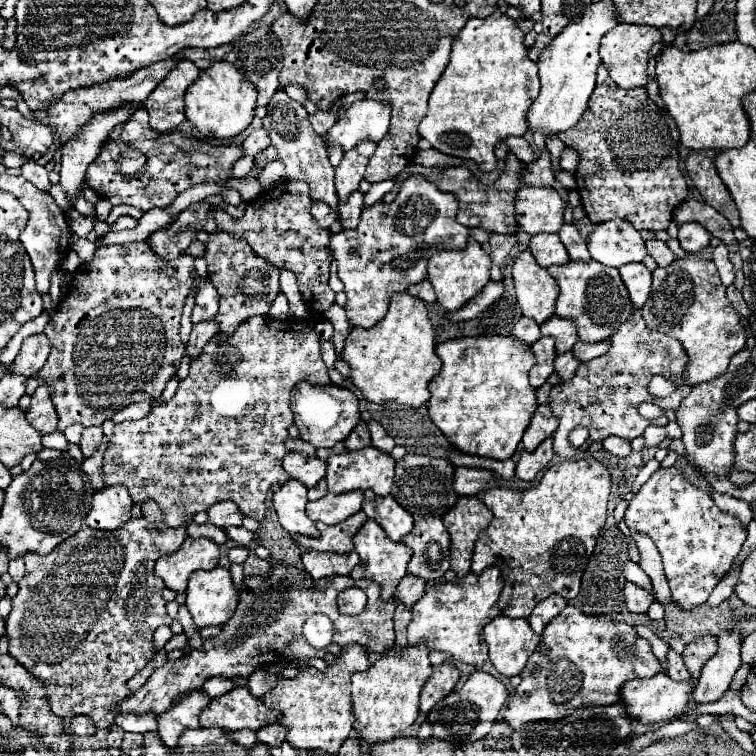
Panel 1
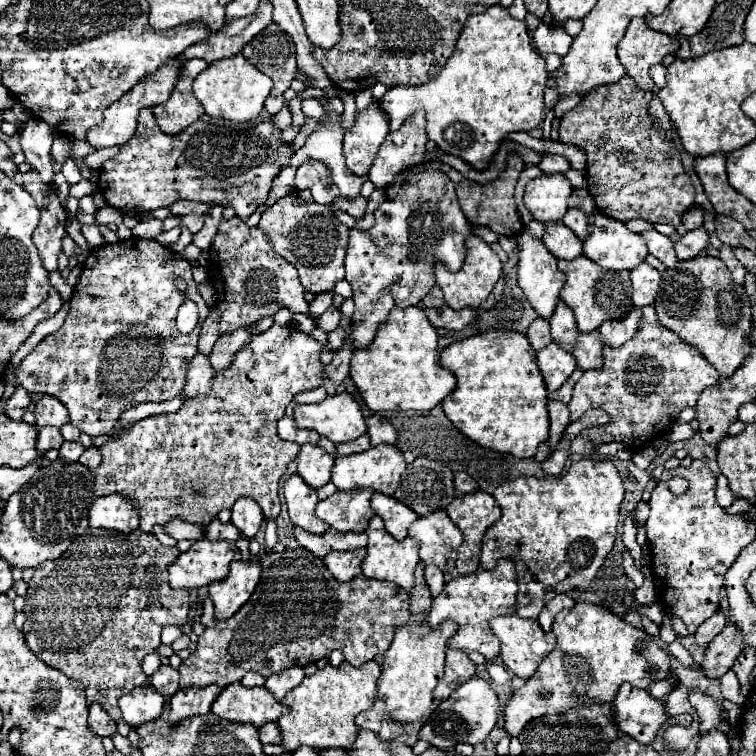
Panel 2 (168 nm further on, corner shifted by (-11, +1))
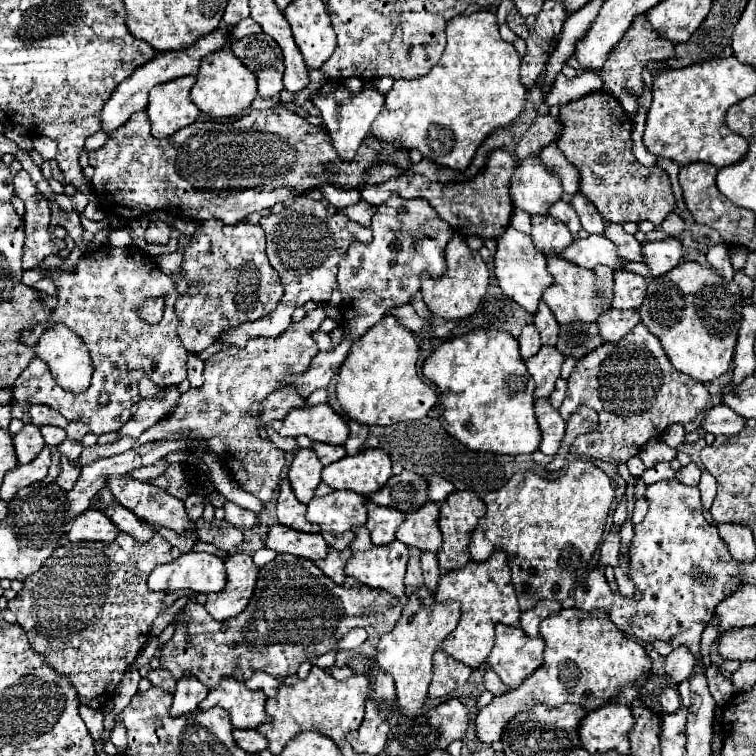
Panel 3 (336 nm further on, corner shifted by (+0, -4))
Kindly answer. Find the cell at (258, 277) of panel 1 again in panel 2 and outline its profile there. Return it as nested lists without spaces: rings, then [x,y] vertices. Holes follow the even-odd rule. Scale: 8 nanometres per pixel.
[[[232,218],[232,220],[226,220],[226,222],[220,222],[220,226],[218,226],[218,232],[216,232],[216,236],[214,236],[214,242],[212,242],[212,246],[210,246],[210,276],[214,278],[212,280],[212,286],[216,288],[216,310],[218,310],[218,314],[220,314],[220,332],[224,334],[224,332],[232,332],[232,330],[236,330],[236,328],[244,328],[244,326],[248,326],[248,324],[254,324],[254,322],[258,322],[260,318],[264,318],[264,316],[274,316],[280,308],[288,308],[290,312],[302,312],[302,314],[308,314],[308,316],[312,316],[314,320],[316,320],[316,316],[314,314],[310,314],[310,304],[304,300],[304,288],[300,286],[300,280],[298,280],[298,274],[296,274],[296,270],[292,268],[292,264],[288,264],[284,258],[280,258],[276,252],[274,252],[274,248],[272,248],[272,244],[270,244],[270,240],[268,240],[268,236],[260,230],[260,228],[250,228],[250,226],[246,226],[240,218]]]

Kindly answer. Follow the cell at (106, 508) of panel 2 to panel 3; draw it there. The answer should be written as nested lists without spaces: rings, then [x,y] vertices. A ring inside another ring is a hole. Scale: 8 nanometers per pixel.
[[[89,509],[77,515],[77,519],[71,523],[71,529],[67,533],[69,541],[107,541],[111,543],[119,535],[117,525],[107,519],[103,511]]]

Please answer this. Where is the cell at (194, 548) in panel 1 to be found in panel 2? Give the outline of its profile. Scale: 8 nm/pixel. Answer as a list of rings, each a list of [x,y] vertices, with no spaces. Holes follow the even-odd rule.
[[[196,540],[188,552],[182,552],[176,562],[168,566],[170,586],[198,590],[212,582],[220,582],[230,572],[234,548],[230,542]]]

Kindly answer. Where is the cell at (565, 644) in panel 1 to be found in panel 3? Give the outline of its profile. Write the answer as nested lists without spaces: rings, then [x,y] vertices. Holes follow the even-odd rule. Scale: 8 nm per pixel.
[[[575,607],[563,609],[549,615],[541,623],[539,631],[545,641],[543,665],[517,689],[495,697],[477,713],[475,731],[483,743],[499,741],[505,723],[509,723],[509,719],[513,719],[513,715],[523,711],[525,707],[561,707],[565,703],[575,703],[579,707],[585,707],[587,711],[593,711],[619,697],[625,685],[641,683],[653,667],[653,661],[647,655],[645,647],[625,637],[603,611],[585,613]]]

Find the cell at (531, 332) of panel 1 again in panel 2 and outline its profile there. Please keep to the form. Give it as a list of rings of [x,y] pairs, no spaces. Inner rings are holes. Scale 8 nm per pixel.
[[[536,318],[530,328],[528,328],[528,340],[532,342],[532,348],[538,352],[542,348],[546,348],[550,342],[552,342],[552,336],[550,336],[550,324],[548,320],[544,318]]]

